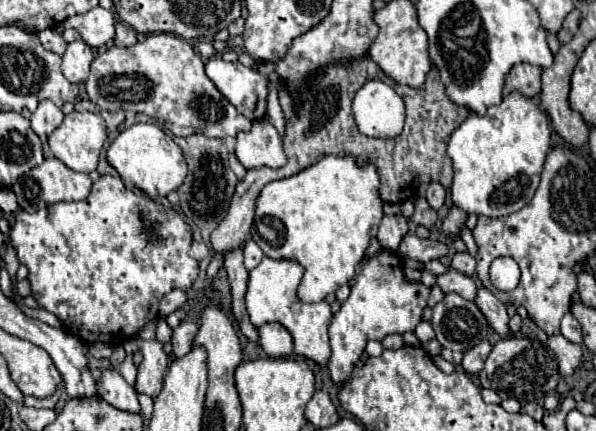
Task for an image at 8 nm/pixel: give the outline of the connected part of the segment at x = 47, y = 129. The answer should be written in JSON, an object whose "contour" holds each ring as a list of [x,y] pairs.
{"contour":[[[49,99],[41,101],[31,115],[31,127],[39,137],[49,137],[63,121],[63,111]]]}

